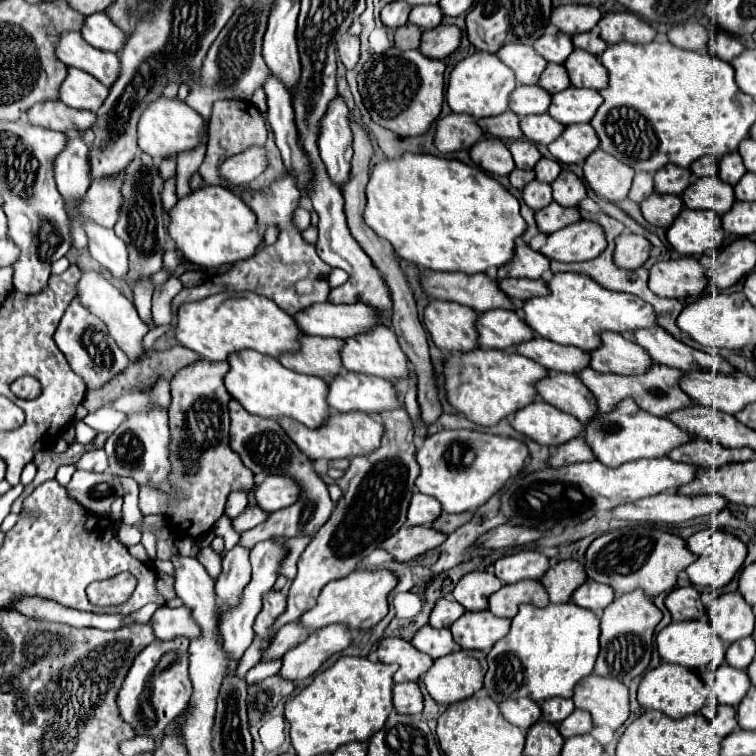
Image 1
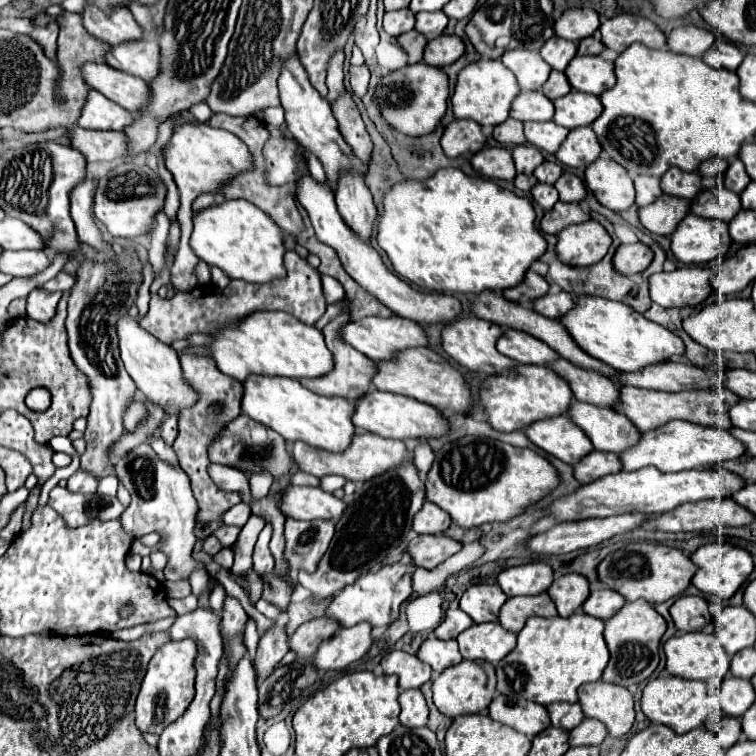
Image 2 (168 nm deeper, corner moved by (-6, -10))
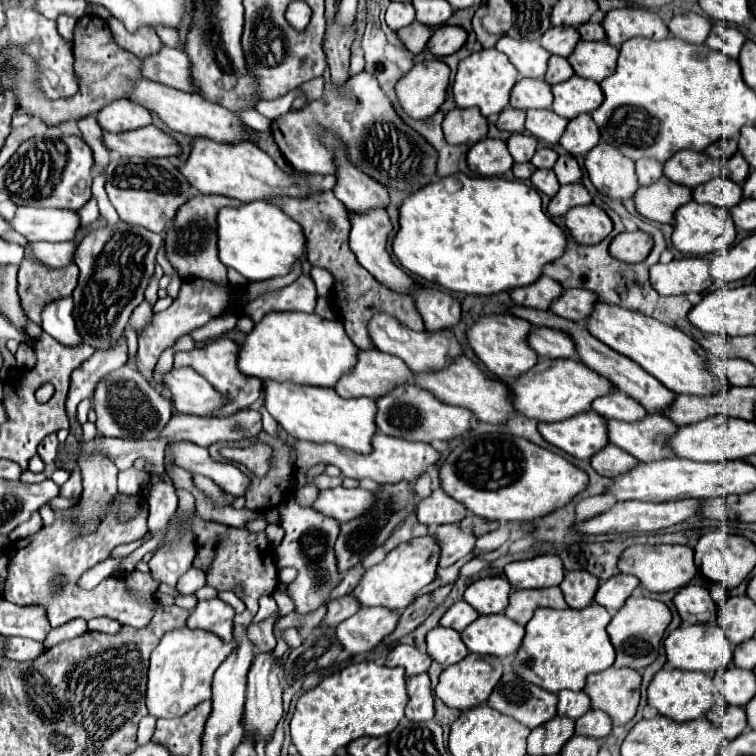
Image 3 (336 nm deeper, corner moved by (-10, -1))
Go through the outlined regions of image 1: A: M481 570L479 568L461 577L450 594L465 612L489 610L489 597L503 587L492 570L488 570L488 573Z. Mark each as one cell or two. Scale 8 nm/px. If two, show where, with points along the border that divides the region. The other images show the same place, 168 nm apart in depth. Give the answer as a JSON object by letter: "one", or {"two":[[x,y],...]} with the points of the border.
{"A":"one"}

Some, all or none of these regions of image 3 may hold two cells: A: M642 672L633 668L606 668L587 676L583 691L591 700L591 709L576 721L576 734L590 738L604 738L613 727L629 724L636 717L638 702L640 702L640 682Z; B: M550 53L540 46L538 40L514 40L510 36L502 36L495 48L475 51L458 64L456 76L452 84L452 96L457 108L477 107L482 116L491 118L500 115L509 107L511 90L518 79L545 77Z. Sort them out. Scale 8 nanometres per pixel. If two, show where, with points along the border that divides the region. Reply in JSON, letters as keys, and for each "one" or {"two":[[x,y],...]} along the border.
{"A":{"two":[[591,709],[598,708],[605,711],[609,715],[613,726]]},"B":{"two":[[495,47],[506,56],[520,77]]}}

